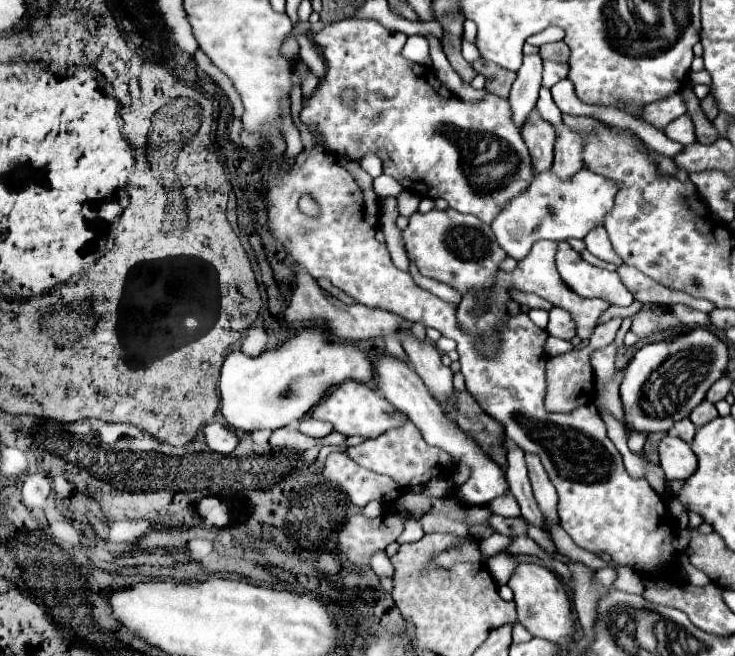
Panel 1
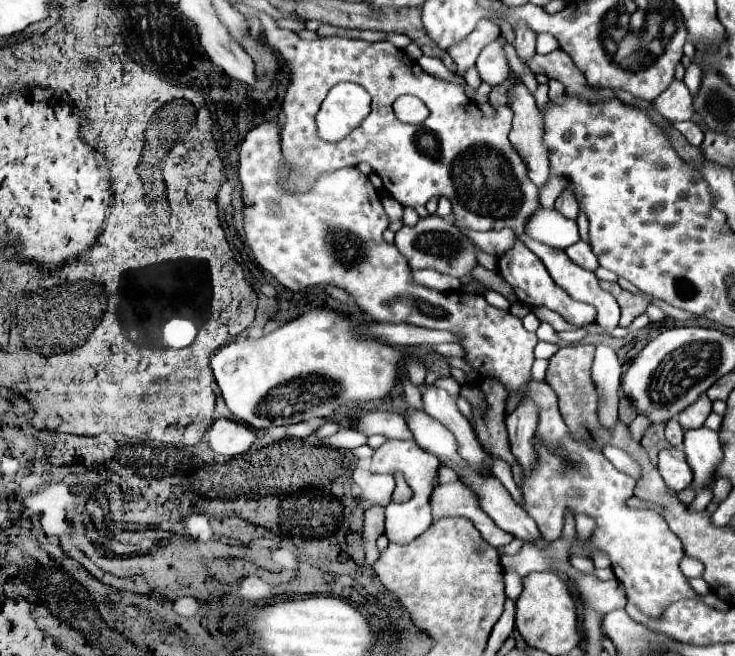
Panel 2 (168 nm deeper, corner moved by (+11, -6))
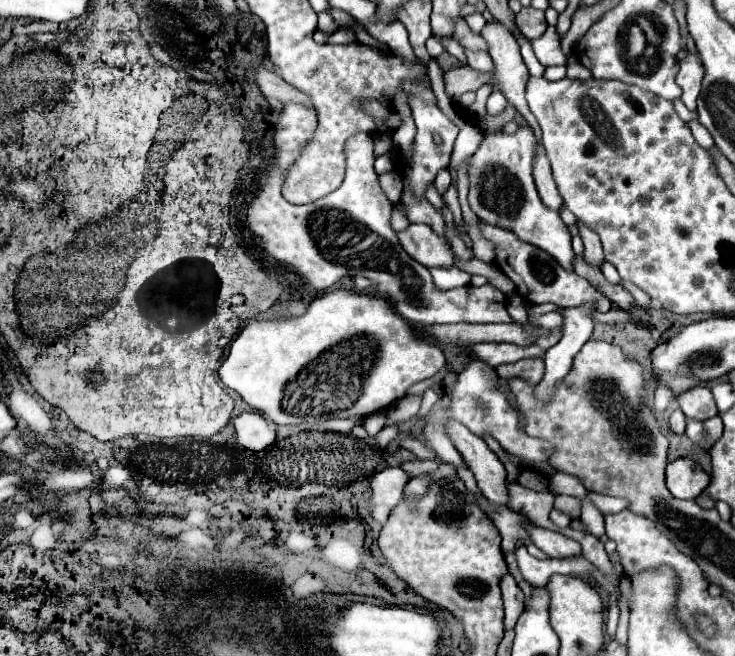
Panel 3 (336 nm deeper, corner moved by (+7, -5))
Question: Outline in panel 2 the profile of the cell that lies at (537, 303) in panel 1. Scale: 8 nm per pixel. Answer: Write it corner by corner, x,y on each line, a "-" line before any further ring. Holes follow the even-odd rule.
476,265
476,267
472,269
472,277
474,277
476,281
480,281
484,287
502,293
510,303
516,301
516,295
514,295
514,291
512,291
512,287
508,287
508,283
500,277
498,271
488,271
488,269
484,269
482,265

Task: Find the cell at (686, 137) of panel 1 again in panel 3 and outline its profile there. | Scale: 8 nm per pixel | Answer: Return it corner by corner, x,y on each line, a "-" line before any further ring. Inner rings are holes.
690,120
690,122
688,122
688,128
692,130
692,136
696,138
696,142
698,142
702,148
712,148
712,146
714,146
714,140
712,140
710,132
708,132
698,120

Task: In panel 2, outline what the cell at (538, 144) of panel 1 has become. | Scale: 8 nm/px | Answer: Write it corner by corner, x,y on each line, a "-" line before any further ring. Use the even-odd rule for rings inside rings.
510,75
506,79
506,85
508,85
506,95
510,99
510,109
514,111
514,123
512,123
514,127
512,127
512,135
510,135
512,145
516,147
524,165
528,167
528,177
532,179
532,183
536,187
542,187
550,177
550,167
548,167
548,157
546,157
548,151
544,151
544,143
540,139
540,135
542,135
542,131
540,131
540,111
536,107
536,101
534,101
532,93
528,91
528,87
524,83
518,83
514,75

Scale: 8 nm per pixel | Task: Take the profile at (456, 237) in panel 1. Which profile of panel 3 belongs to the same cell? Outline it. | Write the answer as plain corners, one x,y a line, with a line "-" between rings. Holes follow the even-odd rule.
410,224
404,232
398,234
398,238
408,256
426,268
454,264
454,254
448,246
448,238
436,234
426,224

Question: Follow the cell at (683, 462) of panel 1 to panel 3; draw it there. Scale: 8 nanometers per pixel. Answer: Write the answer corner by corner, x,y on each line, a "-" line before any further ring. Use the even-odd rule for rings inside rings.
678,458
666,466
666,482
672,496
682,500
694,500
710,482
710,476
690,458

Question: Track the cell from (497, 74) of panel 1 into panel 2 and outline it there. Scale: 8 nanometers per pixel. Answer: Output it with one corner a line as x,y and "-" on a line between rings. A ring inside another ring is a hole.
504,85
492,87
492,93
490,93
490,105
506,105
506,103
508,103
506,87
504,87

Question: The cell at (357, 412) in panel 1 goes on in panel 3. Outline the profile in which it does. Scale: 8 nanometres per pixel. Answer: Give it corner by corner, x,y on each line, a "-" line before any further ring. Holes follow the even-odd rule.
518,482
508,484
508,508
530,518
542,528
552,528
552,522
548,518
552,510
554,496
550,492
534,492

